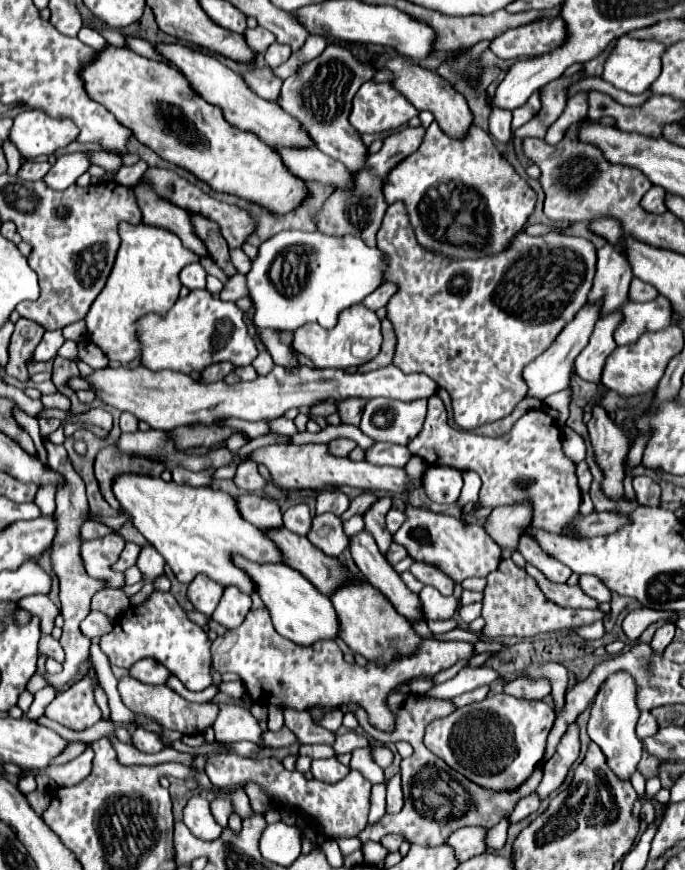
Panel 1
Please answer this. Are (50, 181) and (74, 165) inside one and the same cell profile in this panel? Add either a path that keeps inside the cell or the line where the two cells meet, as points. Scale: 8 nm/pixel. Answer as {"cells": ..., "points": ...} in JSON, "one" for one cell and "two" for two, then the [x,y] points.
{"cells":"one","points":[[71,172]]}

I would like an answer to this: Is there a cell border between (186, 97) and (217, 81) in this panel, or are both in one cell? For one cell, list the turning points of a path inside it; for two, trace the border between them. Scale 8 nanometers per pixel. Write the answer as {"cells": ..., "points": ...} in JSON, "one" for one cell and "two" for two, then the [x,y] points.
{"cells":"two","points":[[173,66],[189,80],[190,86],[206,102],[221,107],[225,119],[231,125],[243,131],[254,133],[263,143],[267,144]]}

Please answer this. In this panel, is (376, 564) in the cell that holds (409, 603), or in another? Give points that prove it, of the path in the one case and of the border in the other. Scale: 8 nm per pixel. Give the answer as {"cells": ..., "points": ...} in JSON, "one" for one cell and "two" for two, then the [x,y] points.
{"cells":"one","points":[[395,586]]}

